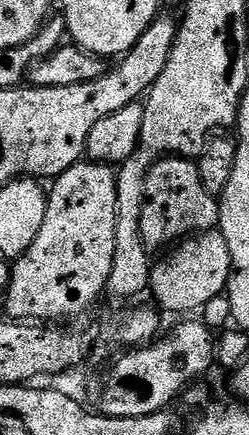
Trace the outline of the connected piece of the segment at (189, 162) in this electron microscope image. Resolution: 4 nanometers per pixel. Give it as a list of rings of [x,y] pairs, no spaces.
[[[169,156],[152,165],[144,183],[144,205],[140,215],[142,238],[150,250],[163,244],[175,245],[181,238],[193,234],[209,232],[219,223],[220,201],[202,186],[200,166],[195,159]]]

